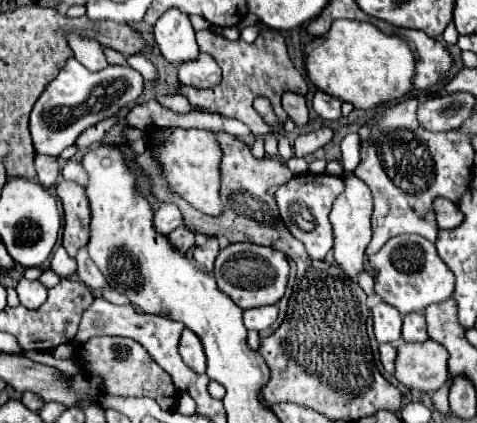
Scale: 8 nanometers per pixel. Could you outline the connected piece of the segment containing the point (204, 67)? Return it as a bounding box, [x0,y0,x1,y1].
[178,53,220,89]

